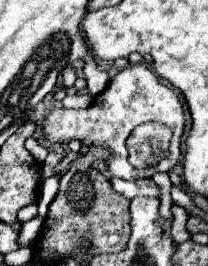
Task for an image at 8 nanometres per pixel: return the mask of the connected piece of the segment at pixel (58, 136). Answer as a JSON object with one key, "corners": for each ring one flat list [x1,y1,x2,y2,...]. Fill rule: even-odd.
{"corners":[[136,63,130,65,108,83,108,87,98,93,92,101,90,107,86,109,50,109,44,119,38,123,42,127,42,133,48,141,52,143,68,143,70,139,80,139,84,145,104,145,112,151,112,157,106,161,108,169,112,175,120,179,144,179,152,177,154,173,160,171,170,171,180,157,180,137,184,129,184,111,182,103,174,91,172,85,164,85,150,69,146,63],[146,121,160,121,172,129,172,141,170,141,170,151,168,155,154,167,146,169,136,169,128,161,128,149,126,149,126,137,134,131,136,125,146,123]]}

